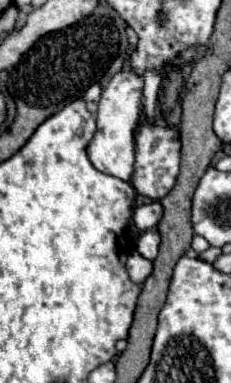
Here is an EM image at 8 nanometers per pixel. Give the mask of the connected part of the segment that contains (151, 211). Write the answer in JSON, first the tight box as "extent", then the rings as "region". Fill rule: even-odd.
{"extent":[133,202,163,230],"region":[[[151,202],[151,204],[145,204],[145,206],[139,206],[133,210],[133,224],[139,228],[139,230],[151,230],[159,224],[163,216],[163,206],[161,202]]]}

